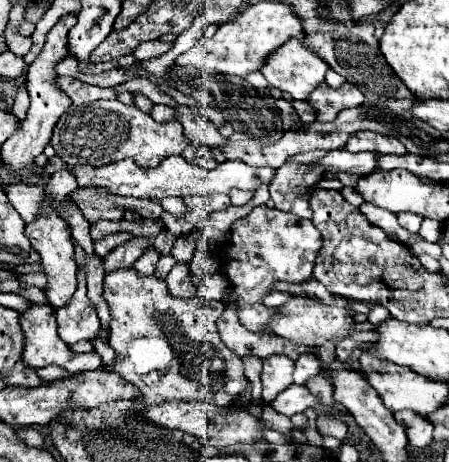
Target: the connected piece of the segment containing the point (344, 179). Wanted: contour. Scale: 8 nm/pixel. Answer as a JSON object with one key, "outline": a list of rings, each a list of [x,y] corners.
{"outline":[[[334,150],[324,156],[318,164],[326,166],[324,178],[338,178],[344,186],[354,186],[358,184],[358,176],[378,170],[374,152],[350,154],[346,150]]]}

